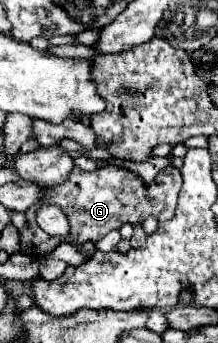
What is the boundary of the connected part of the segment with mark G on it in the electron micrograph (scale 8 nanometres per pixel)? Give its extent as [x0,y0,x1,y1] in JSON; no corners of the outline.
[19,164,183,254]

